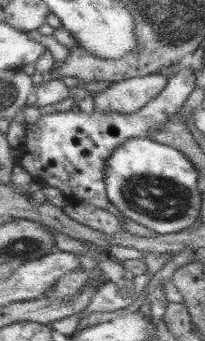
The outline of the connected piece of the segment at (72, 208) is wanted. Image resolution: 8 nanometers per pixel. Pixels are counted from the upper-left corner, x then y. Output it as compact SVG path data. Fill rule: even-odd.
M72 202L64 208L64 213L89 228L101 230L106 234L113 234L121 231L119 220L113 213L97 208L86 202Z

